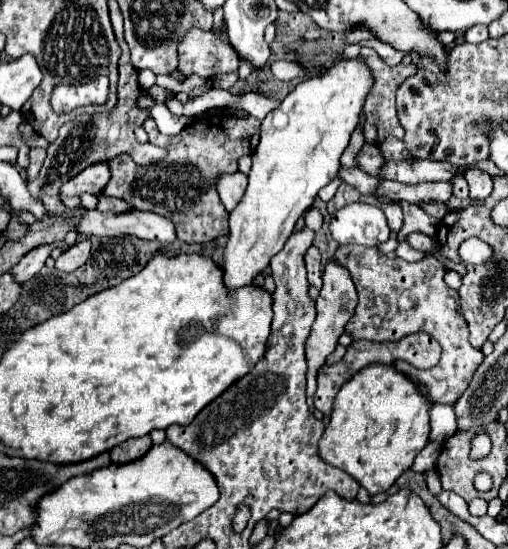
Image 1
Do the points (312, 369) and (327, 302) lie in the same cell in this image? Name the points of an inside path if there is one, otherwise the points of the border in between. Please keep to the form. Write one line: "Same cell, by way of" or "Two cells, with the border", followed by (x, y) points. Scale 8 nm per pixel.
Same cell, by way of (322, 336)

